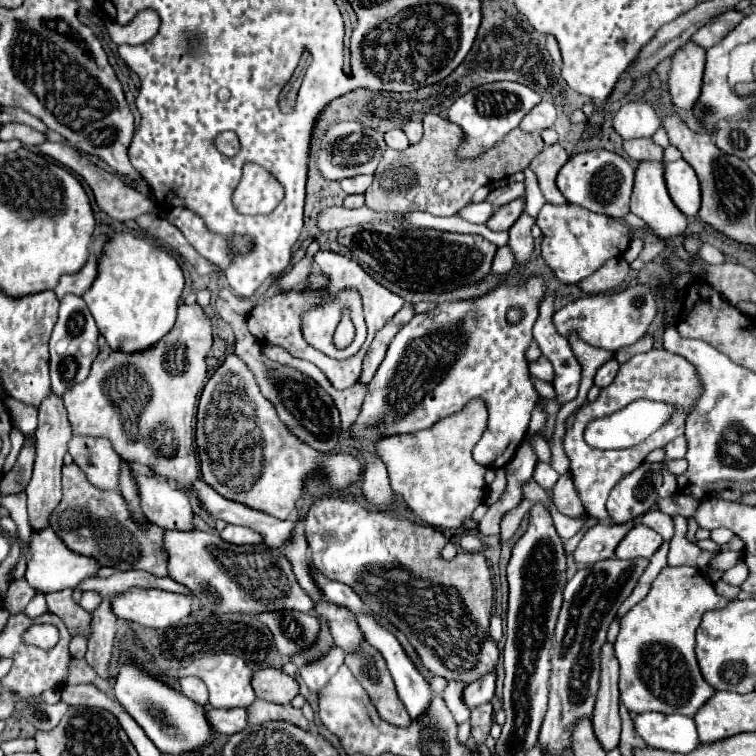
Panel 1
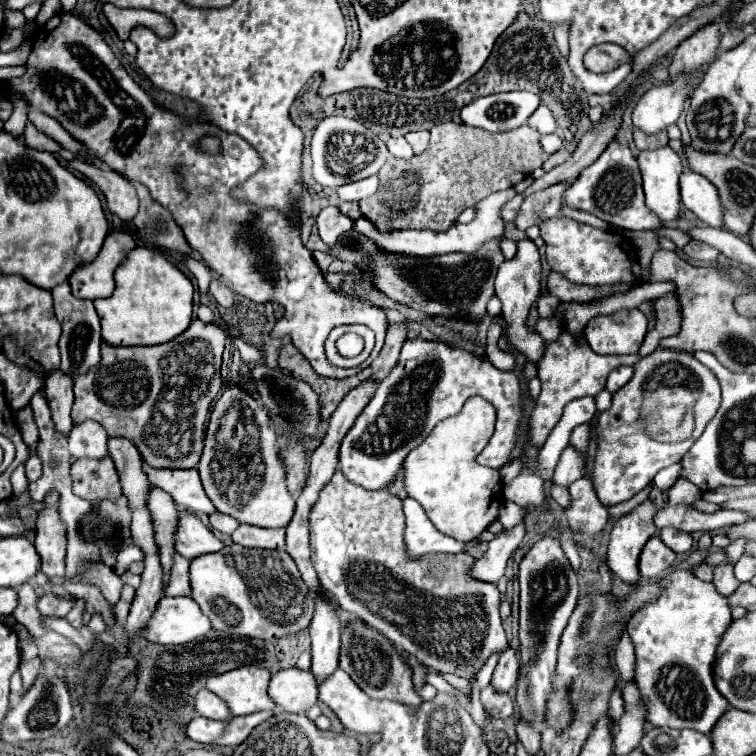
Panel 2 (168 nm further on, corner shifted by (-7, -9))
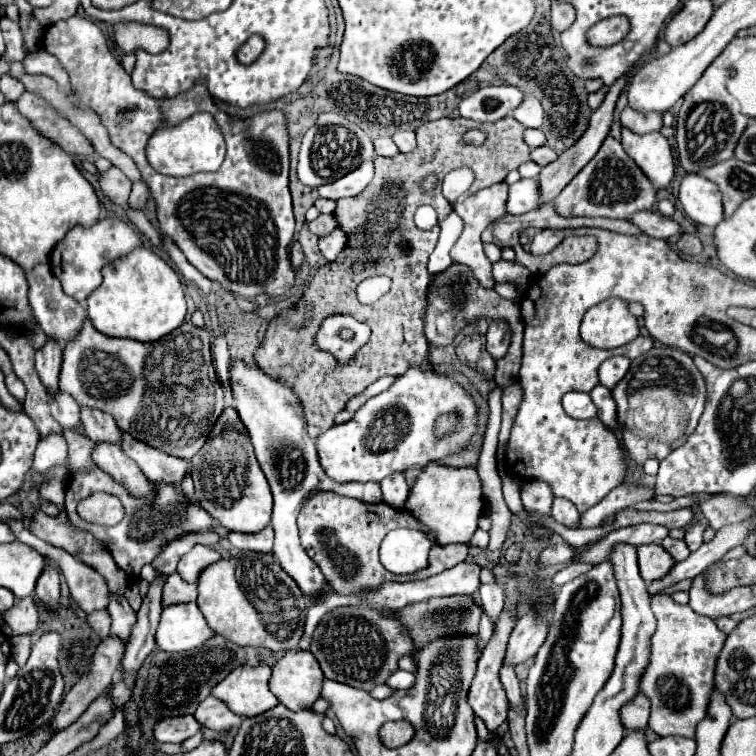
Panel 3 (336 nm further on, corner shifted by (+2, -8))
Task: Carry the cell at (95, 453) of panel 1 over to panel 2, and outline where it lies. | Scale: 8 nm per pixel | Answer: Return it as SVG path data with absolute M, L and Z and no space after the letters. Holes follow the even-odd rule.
M84 421L82 425L74 425L70 437L70 455L80 457L92 457L92 459L104 459L108 457L108 433L104 433L102 425L96 425L96 421Z

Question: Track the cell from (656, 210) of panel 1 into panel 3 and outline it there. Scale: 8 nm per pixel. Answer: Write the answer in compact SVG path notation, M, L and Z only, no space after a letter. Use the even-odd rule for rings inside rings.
M621 126L621 144L625 152L637 162L637 166L649 176L657 190L671 184L675 174L673 154L667 138L661 132L639 136Z

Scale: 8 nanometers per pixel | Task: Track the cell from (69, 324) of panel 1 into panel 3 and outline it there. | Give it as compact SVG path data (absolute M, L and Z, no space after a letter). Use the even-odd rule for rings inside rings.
M37 264L31 272L27 272L27 284L29 284L29 304L31 304L33 316L37 318L41 330L49 338L55 338L59 342L67 342L69 338L73 338L79 332L79 328L81 328L83 320L85 320L85 308L79 302L71 300L61 290L61 284L51 274L49 264Z

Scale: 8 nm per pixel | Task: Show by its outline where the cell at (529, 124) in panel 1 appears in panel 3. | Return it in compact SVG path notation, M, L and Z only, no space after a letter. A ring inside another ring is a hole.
M525 96L523 104L519 104L519 108L515 108L513 118L527 128L539 128L543 122L543 108L541 108L539 100L535 100L533 96Z

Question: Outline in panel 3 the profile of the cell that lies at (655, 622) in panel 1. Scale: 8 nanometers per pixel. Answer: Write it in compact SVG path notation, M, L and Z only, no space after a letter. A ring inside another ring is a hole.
M653 596L651 608L657 618L657 630L651 638L651 664L641 678L641 692L651 700L649 728L659 736L693 738L697 722L707 714L715 662L727 634L717 628L715 620L695 614L671 596Z

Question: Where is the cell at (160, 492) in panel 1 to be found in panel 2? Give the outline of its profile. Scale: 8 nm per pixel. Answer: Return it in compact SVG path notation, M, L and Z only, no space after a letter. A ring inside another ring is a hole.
M180 511L180 521L176 525L176 551L186 557L194 559L204 553L220 551L224 545L214 533L190 511Z

